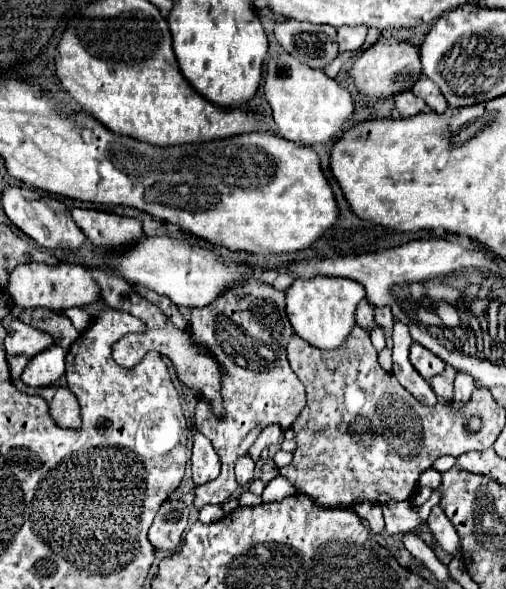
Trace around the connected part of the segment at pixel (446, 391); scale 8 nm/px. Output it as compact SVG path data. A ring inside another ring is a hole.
M448 365L440 375L432 377L432 379L428 381L428 383L432 385L434 393L436 393L440 399L444 399L446 403L452 401L452 381L454 381L454 375L456 375L456 371Z

